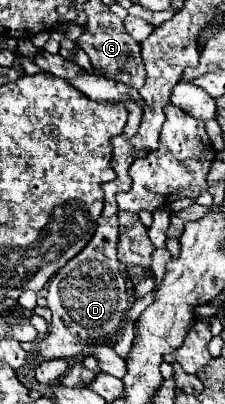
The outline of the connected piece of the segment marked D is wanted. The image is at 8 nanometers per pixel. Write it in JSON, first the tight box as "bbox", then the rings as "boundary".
{"bbox":[32,101,146,367],"boundary":[[[128,101],[126,109],[132,109],[128,113],[128,123],[124,127],[124,133],[112,139],[112,161],[110,167],[116,173],[116,179],[102,185],[104,191],[104,211],[100,215],[100,221],[96,223],[96,233],[86,245],[84,251],[80,251],[64,269],[56,273],[52,283],[48,285],[48,309],[52,311],[50,331],[42,339],[42,343],[36,343],[32,365],[38,367],[42,361],[54,359],[54,357],[76,357],[82,355],[84,349],[98,341],[100,337],[108,337],[110,333],[118,331],[122,327],[124,315],[128,311],[128,287],[126,277],[122,273],[122,265],[116,257],[116,245],[118,245],[118,205],[116,205],[116,193],[126,193],[132,187],[132,179],[128,175],[128,169],[134,159],[144,157],[146,151],[136,151],[128,143],[128,137],[132,137],[140,125],[142,119],[142,101]]]}

